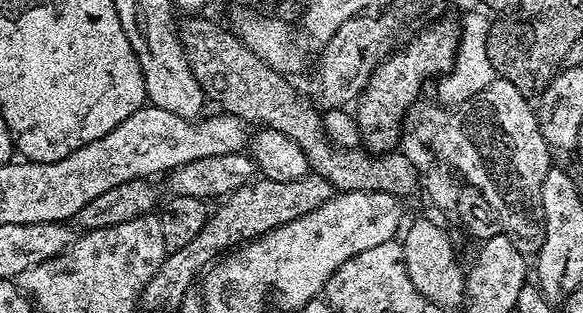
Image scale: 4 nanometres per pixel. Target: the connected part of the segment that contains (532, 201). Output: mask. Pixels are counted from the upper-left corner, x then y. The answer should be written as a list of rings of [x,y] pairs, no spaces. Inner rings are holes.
[[[496,79],[489,83],[473,99],[463,105],[450,109],[438,103],[430,105],[426,99],[420,100],[407,114],[406,124],[415,132],[415,137],[423,145],[428,145],[447,166],[466,184],[477,187],[485,199],[489,199],[497,219],[501,219],[503,233],[528,259],[538,257],[541,243],[545,243],[545,207],[541,207],[541,186],[545,184],[545,175],[553,168],[552,150],[539,130],[539,118],[532,102],[511,81]]]

